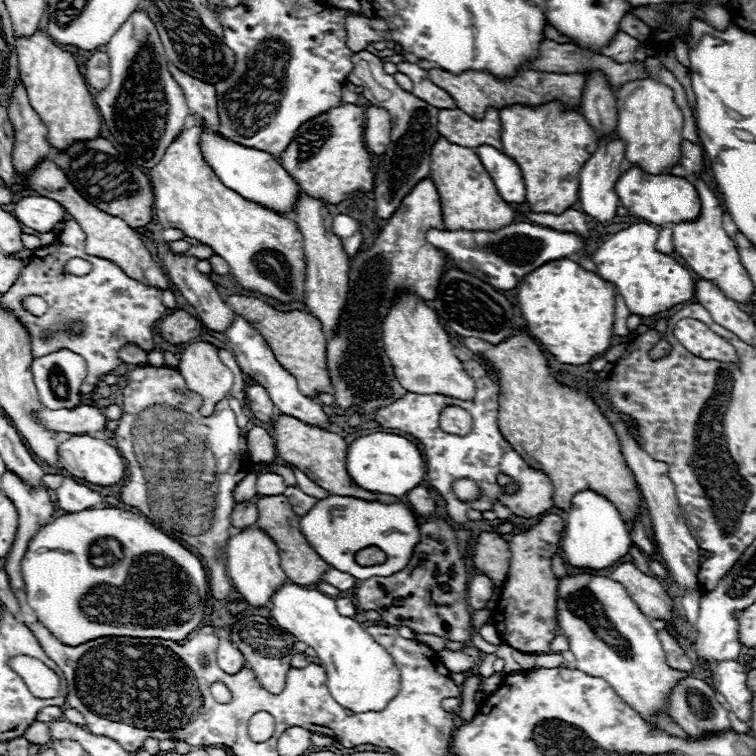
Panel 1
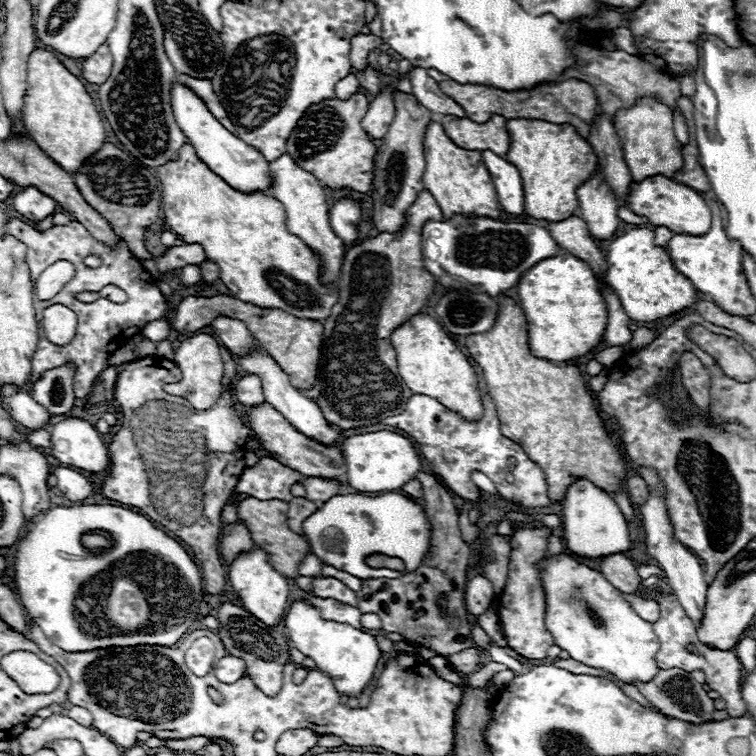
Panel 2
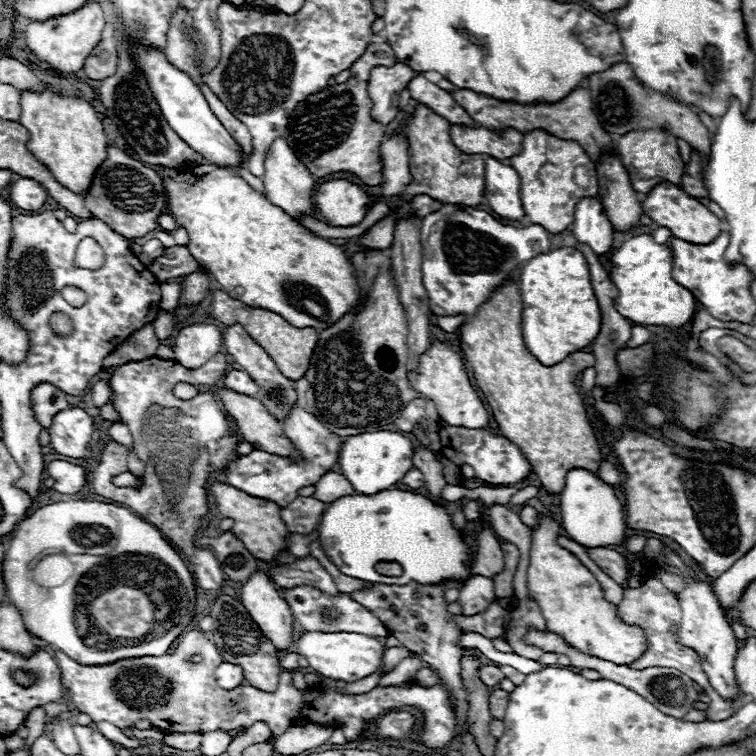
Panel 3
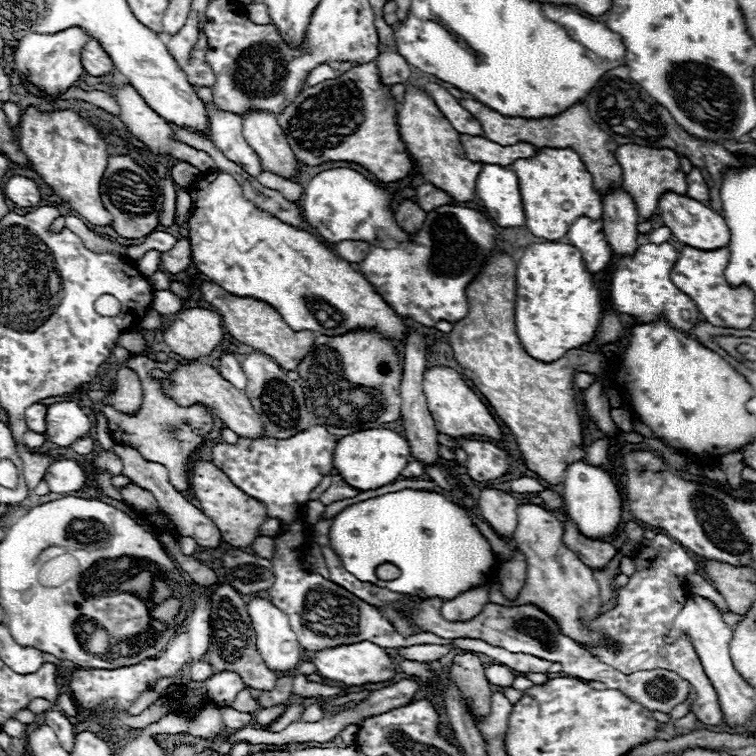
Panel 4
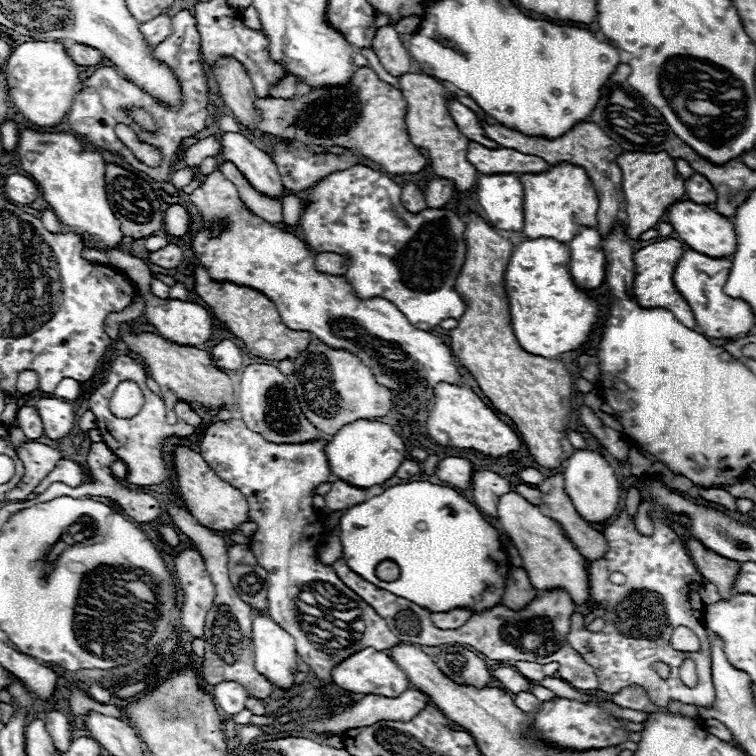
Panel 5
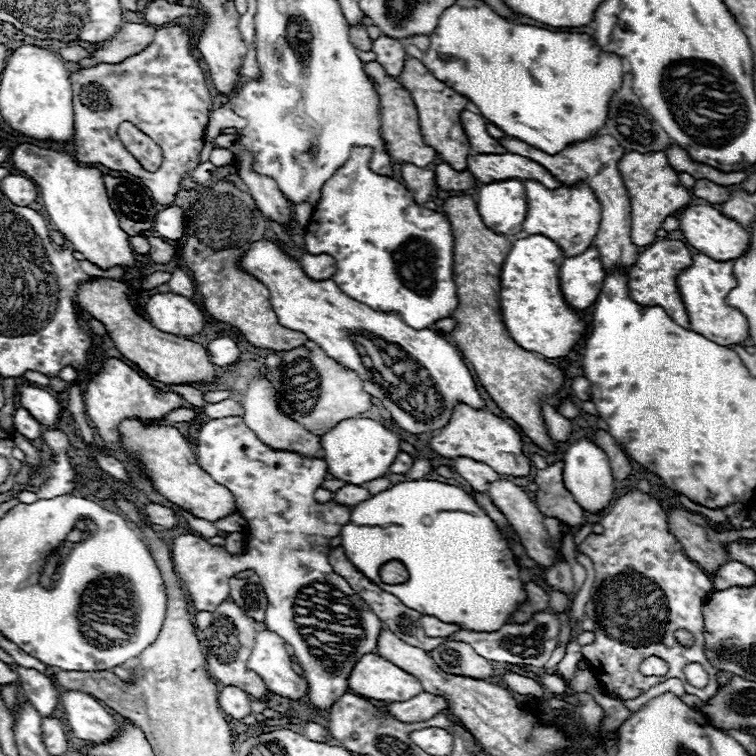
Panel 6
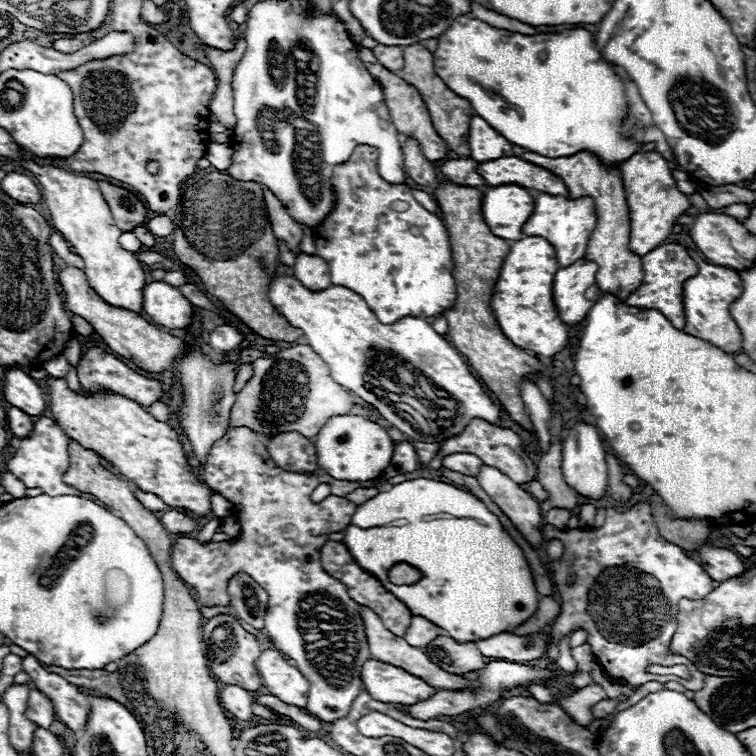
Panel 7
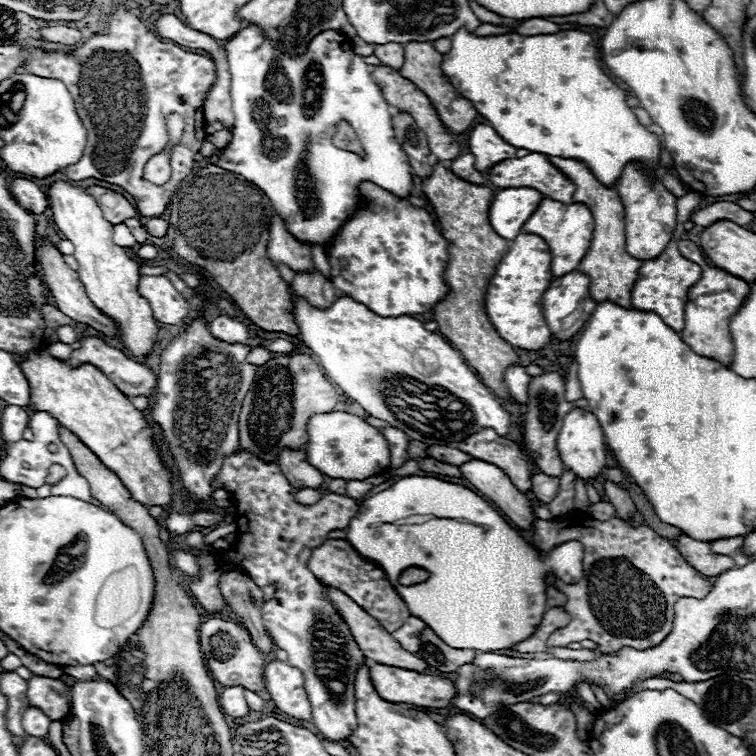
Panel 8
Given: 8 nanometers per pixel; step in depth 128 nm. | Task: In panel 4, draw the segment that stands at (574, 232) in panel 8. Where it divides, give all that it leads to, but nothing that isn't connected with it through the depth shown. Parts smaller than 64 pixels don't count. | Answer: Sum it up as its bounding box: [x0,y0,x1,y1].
[508,146,602,240]

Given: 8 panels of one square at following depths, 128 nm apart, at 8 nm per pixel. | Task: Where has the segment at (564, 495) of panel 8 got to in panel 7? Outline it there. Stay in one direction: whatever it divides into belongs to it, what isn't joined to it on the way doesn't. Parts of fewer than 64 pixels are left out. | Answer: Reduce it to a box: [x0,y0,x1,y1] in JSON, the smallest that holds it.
[544,508,570,530]

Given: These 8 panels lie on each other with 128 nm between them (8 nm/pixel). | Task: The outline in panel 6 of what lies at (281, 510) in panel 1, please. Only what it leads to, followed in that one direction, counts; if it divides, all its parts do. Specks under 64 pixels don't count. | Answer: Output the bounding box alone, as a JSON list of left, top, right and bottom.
[120,420,238,522]

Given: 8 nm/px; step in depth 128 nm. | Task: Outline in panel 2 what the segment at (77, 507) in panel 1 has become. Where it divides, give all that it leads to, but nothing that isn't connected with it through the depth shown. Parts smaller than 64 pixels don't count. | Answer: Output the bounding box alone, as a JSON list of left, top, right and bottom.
[56,466,92,502]

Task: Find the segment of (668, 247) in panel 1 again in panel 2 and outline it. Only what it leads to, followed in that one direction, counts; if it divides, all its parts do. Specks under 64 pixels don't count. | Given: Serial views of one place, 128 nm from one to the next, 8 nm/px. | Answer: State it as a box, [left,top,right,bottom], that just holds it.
[654,226,674,248]

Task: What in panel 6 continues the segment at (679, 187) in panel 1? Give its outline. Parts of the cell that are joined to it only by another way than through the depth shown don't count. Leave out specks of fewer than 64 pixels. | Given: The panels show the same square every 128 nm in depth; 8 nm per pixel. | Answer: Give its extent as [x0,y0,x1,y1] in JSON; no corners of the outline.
[678,206,750,260]

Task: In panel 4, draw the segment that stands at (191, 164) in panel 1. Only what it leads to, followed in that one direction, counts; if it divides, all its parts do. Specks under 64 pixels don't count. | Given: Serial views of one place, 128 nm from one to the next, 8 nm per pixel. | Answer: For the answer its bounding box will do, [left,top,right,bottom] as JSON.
[188,170,404,340]

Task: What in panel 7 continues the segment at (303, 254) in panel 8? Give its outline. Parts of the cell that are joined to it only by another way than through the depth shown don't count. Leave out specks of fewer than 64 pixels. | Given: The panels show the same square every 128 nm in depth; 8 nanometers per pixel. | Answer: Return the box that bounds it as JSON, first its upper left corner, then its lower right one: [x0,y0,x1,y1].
[262,188,302,254]

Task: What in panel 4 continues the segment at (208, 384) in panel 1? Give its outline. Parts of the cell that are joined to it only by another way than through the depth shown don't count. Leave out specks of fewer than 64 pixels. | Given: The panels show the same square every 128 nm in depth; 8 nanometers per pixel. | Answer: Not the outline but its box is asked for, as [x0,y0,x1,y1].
[162,308,222,360]

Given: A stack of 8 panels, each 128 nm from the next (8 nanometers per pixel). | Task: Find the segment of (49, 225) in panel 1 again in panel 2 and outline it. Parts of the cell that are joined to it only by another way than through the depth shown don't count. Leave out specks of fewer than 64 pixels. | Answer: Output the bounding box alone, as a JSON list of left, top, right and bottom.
[12,188,56,224]

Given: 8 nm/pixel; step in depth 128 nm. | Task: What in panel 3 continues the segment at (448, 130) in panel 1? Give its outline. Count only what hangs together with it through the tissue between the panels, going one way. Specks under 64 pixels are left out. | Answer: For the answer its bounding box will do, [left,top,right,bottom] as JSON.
[450,124,522,160]

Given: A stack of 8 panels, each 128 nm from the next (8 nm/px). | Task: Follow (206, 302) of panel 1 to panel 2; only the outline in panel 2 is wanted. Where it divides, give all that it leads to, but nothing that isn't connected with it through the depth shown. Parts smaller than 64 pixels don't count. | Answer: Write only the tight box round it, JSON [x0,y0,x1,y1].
[212,316,254,356]

